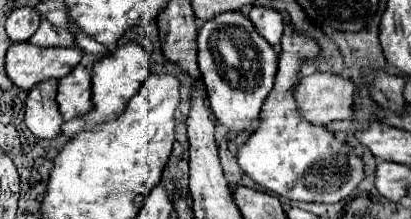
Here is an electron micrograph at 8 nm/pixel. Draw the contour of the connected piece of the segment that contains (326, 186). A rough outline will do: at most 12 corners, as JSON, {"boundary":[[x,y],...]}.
{"boundary":[[287,29],[267,119],[237,151],[257,185],[337,203],[363,161],[297,115],[291,89],[315,39]]}

